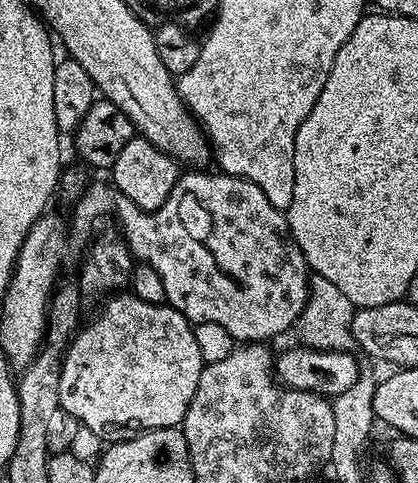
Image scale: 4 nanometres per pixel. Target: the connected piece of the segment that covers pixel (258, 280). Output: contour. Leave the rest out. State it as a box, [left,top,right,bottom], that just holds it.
[74,170,312,342]

